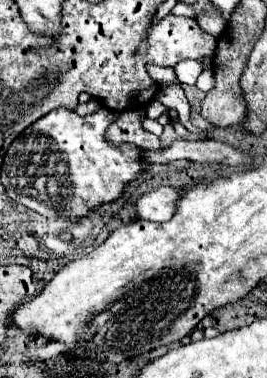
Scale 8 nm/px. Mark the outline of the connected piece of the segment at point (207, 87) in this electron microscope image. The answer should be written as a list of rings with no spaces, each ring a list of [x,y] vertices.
[[[207,67],[201,75],[199,75],[199,81],[197,81],[197,87],[205,93],[209,93],[213,87],[215,87],[215,77],[213,77],[213,71],[211,67]]]

